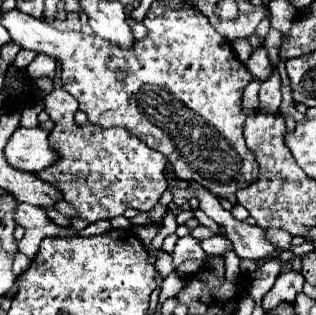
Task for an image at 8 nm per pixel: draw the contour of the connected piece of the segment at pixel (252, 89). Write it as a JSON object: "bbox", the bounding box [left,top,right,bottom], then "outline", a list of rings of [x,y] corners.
{"bbox":[242,78,262,114],"outline":[[[252,78],[252,82],[244,88],[244,94],[242,94],[242,110],[246,114],[254,114],[258,112],[258,90],[260,90],[260,84],[262,80],[260,78]]]}

